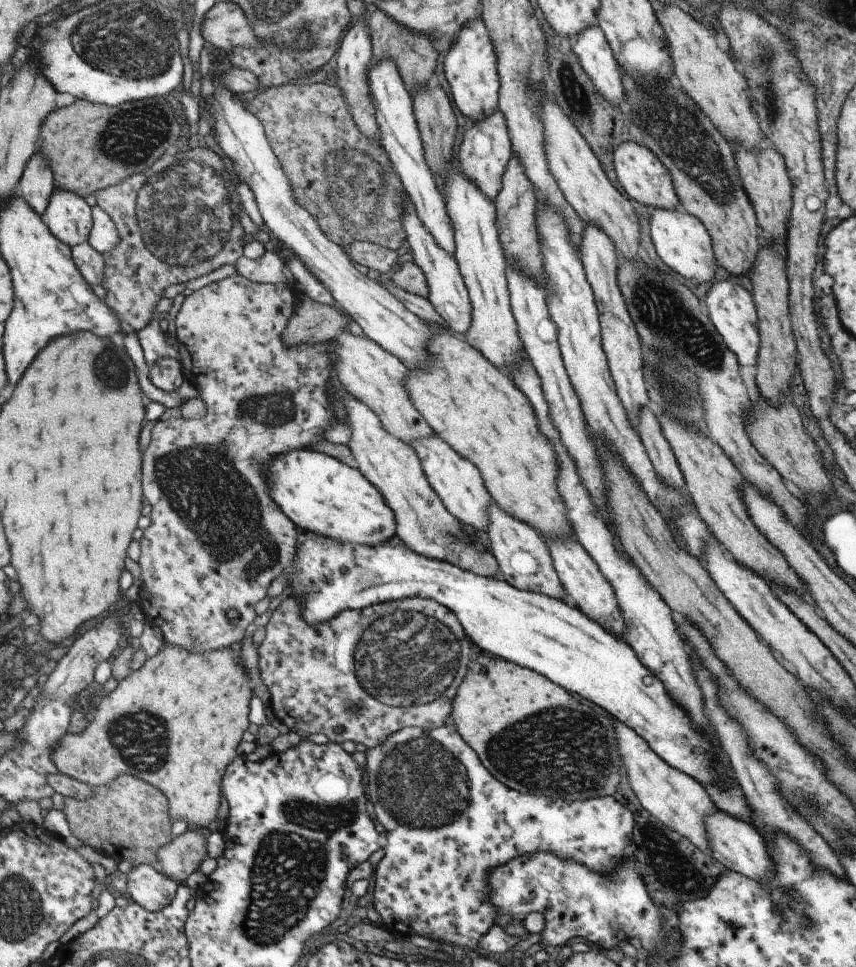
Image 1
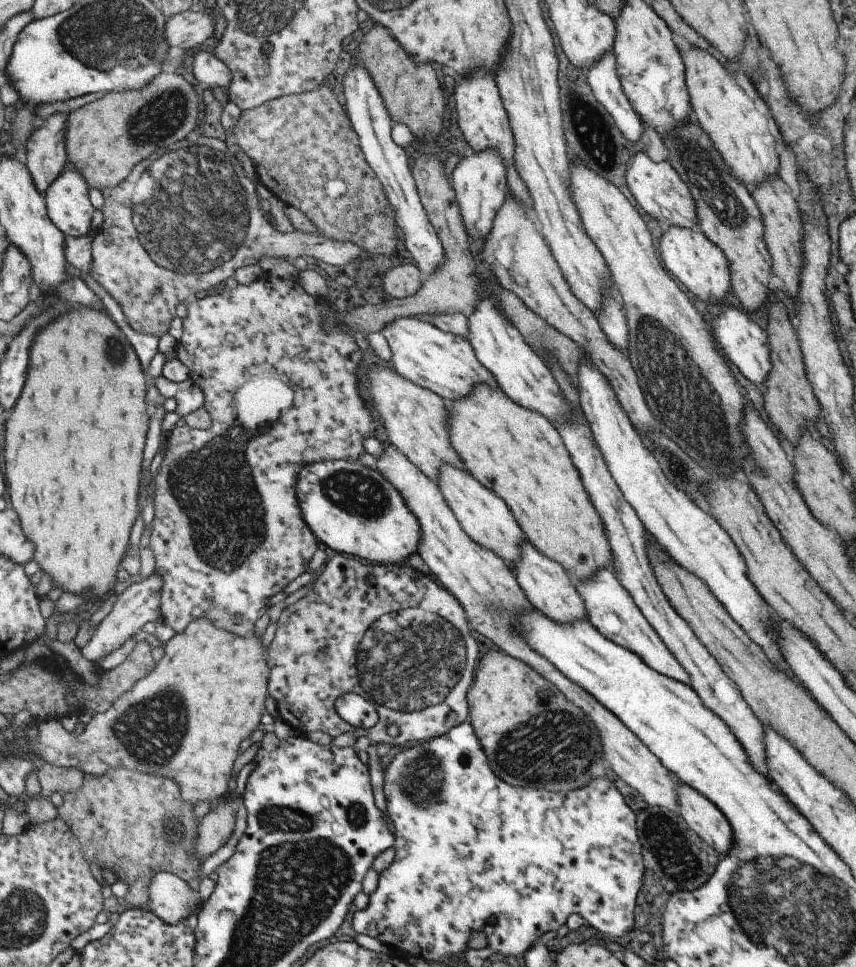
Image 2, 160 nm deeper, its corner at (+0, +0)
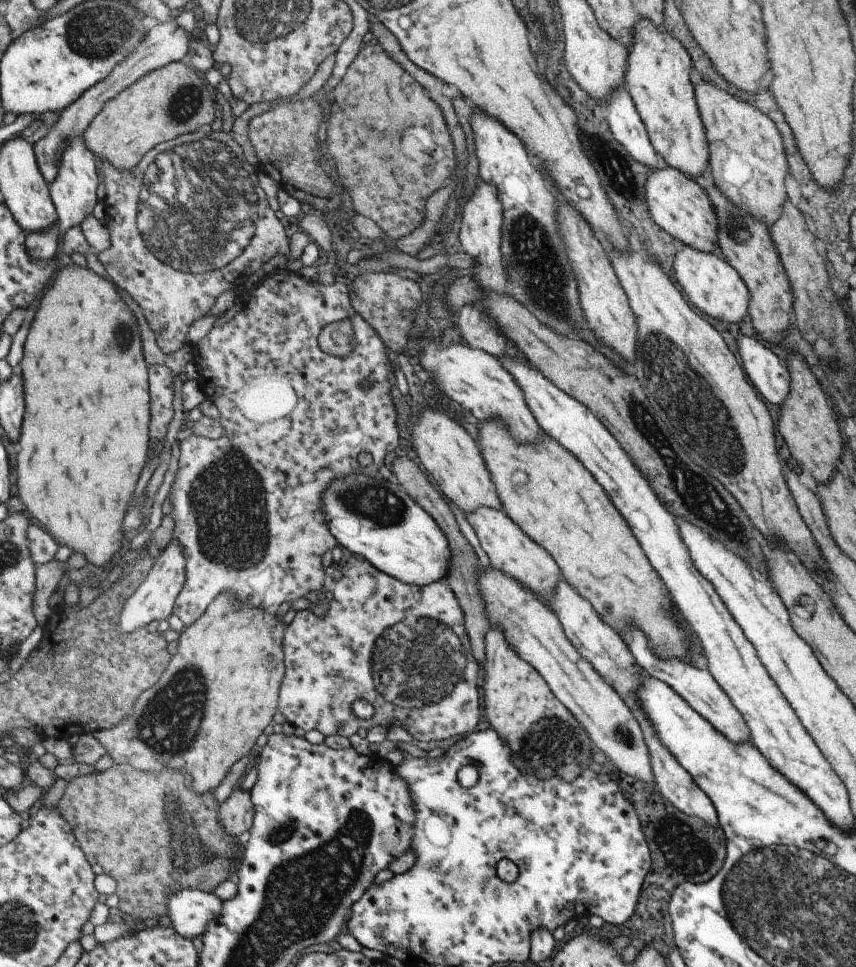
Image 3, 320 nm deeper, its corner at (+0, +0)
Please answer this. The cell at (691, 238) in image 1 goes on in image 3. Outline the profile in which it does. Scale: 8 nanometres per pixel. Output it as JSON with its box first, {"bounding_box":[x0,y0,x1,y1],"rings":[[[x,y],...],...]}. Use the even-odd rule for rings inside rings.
{"bounding_box":[672,245,749,324],"rings":[[[683,245],[683,250],[676,253],[672,269],[675,272],[675,282],[681,286],[687,300],[695,306],[701,314],[731,324],[739,322],[748,314],[749,293],[737,271],[731,268],[722,256],[713,253],[702,253]]]}

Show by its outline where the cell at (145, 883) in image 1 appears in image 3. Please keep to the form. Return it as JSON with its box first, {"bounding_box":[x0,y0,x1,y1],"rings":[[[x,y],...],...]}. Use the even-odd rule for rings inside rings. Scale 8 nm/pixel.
{"bounding_box":[166,889,224,938],"rings":[[[199,889],[179,891],[170,897],[166,921],[185,938],[203,938],[208,924],[224,912],[224,901],[213,893]]]}

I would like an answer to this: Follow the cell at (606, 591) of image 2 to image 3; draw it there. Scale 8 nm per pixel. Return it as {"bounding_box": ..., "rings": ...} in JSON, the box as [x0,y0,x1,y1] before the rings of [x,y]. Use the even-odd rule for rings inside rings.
{"bounding_box":[619,627,750,744],"rings":[[[626,627],[619,633],[621,640],[628,646],[628,651],[635,659],[637,666],[641,667],[649,677],[663,681],[672,688],[681,699],[696,710],[722,737],[733,744],[749,743],[750,734],[746,722],[739,711],[731,704],[729,697],[723,689],[713,680],[705,667],[685,664],[676,659],[658,659],[650,650],[645,635],[636,627]]]}

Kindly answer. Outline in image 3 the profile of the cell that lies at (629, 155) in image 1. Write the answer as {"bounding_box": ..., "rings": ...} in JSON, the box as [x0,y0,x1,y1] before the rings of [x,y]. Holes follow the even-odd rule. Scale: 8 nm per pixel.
{"bounding_box":[644,167,719,254],"rings":[[[671,167],[665,170],[650,170],[644,189],[649,212],[657,226],[693,250],[719,254],[718,220],[714,213],[714,206],[708,194],[692,178]]]}

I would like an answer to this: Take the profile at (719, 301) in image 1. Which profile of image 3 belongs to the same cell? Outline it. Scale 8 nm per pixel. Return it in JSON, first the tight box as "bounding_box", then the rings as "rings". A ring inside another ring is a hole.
{"bounding_box":[736,336,790,407],"rings":[[[742,336],[736,342],[746,379],[763,400],[779,407],[790,389],[786,364],[753,338]]]}

